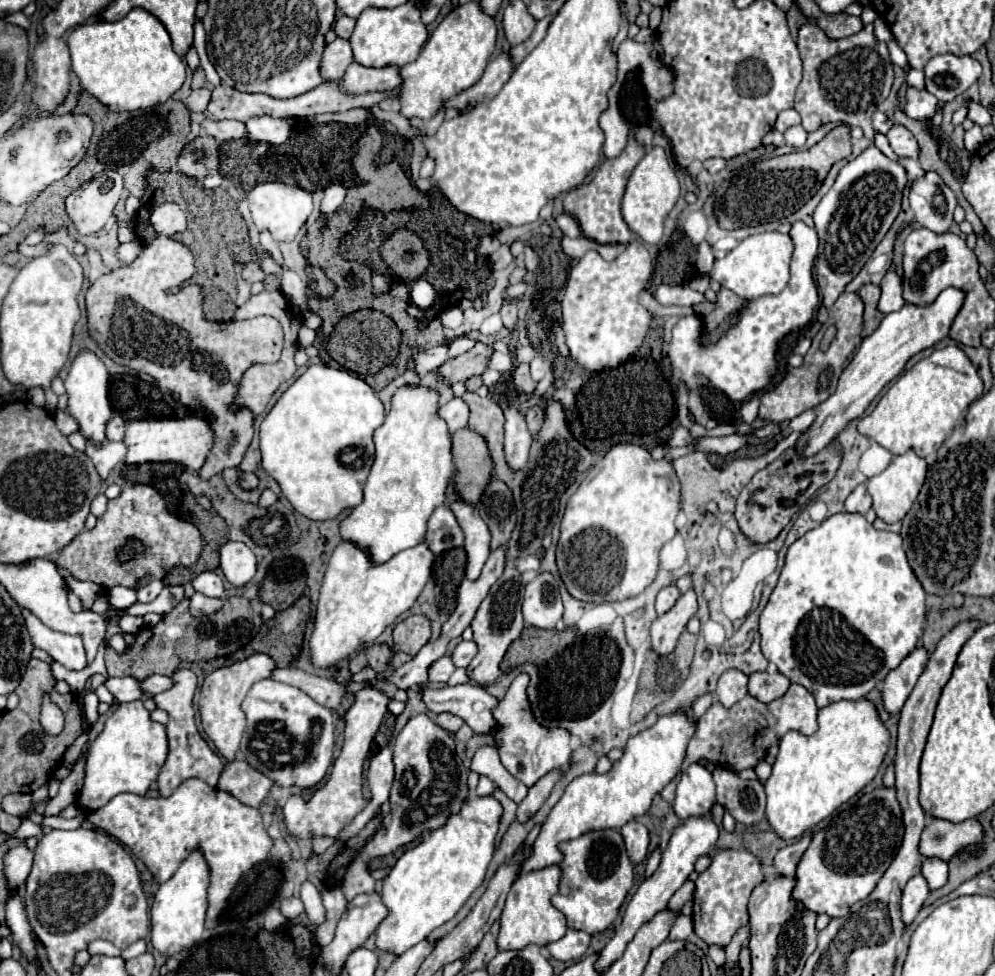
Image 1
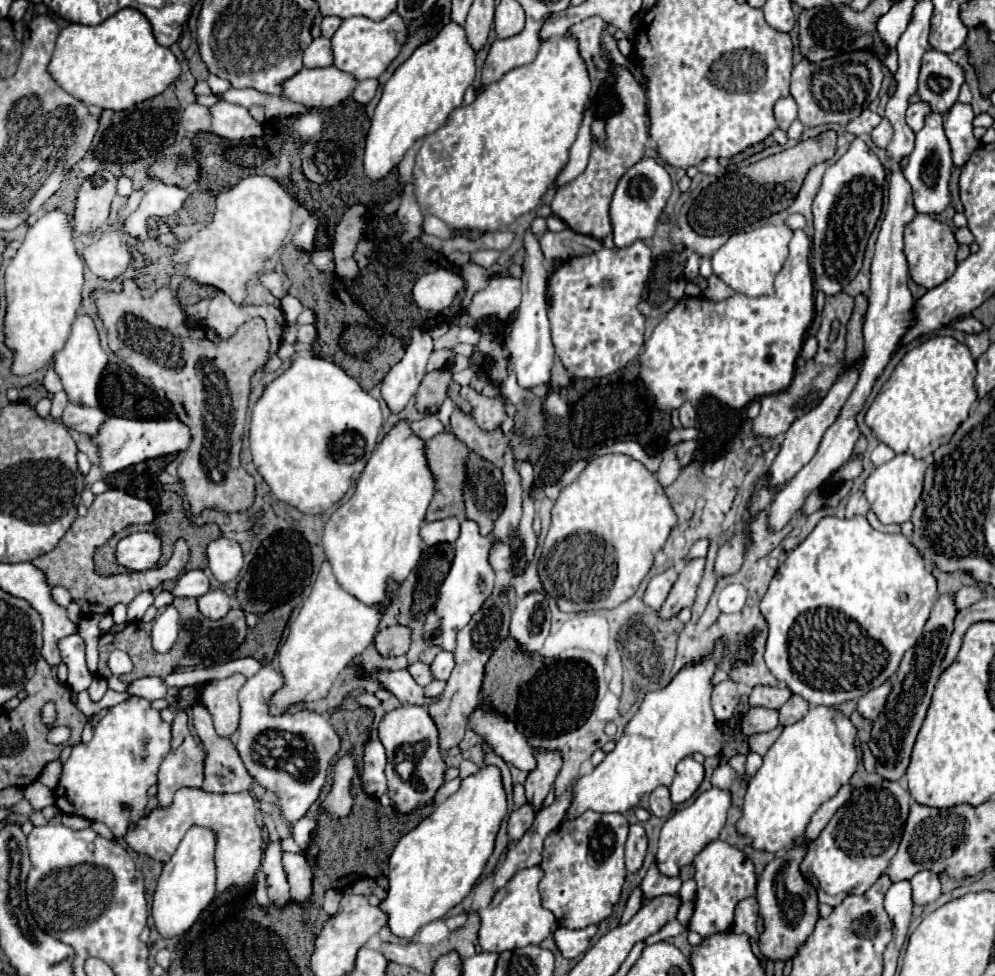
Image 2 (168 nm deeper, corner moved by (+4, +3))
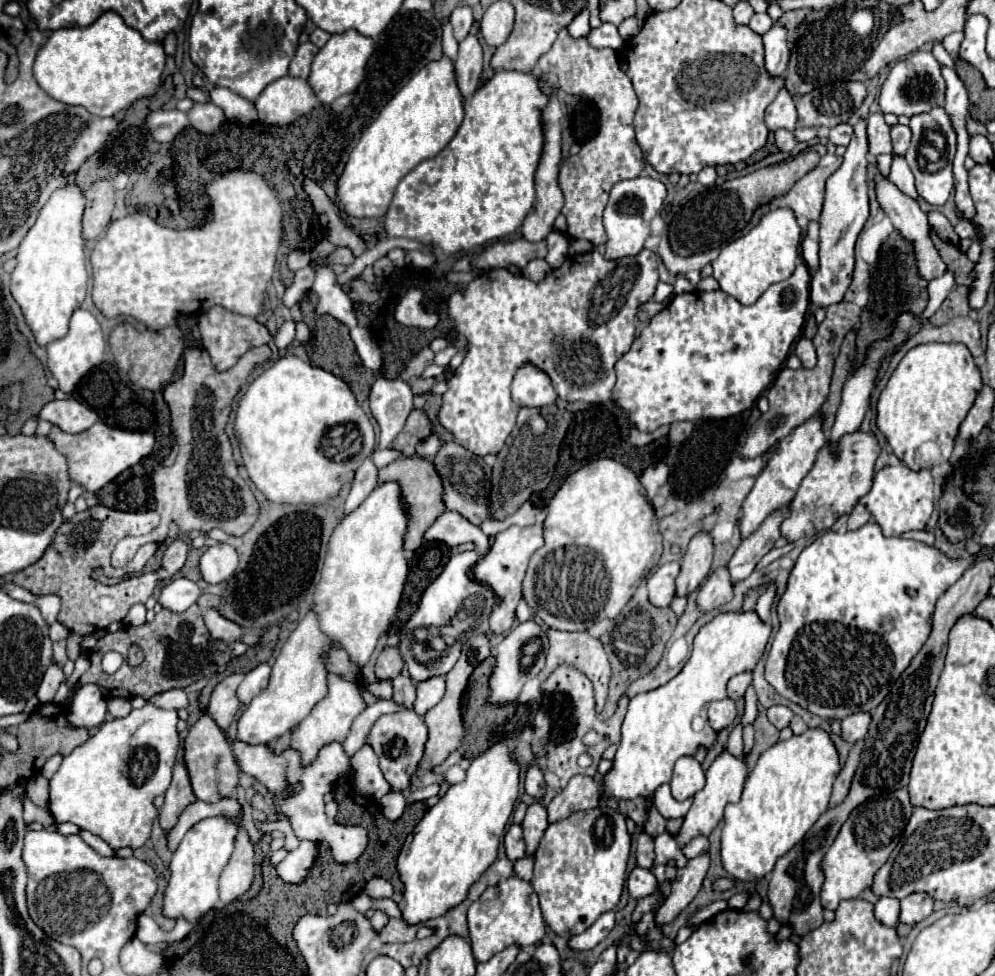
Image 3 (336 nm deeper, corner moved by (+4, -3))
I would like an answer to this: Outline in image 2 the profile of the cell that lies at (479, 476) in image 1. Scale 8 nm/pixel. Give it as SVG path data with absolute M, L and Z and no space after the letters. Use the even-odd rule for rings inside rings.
M440 432L434 438L424 442L424 450L426 450L426 462L428 468L434 476L436 482L436 490L432 496L432 502L428 506L426 512L426 522L434 522L434 520L442 520L448 516L456 516L456 518L464 518L464 500L462 500L462 484L464 484L464 474L466 474L466 458L468 458L468 448L454 436L448 432Z

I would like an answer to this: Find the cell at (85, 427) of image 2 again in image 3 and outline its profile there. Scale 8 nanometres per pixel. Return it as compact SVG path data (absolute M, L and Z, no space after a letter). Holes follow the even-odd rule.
M74 398L68 400L52 400L40 410L42 420L50 420L60 430L68 434L80 434L88 430L96 420L98 414L88 408L88 405Z

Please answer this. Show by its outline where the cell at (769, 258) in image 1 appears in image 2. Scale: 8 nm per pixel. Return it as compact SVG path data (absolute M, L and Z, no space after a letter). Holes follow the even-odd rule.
M766 224L752 232L740 232L728 238L724 246L720 246L712 256L714 274L726 282L734 292L746 294L750 298L772 294L772 282L776 274L782 270L788 258L788 242L792 238L792 230L786 224Z

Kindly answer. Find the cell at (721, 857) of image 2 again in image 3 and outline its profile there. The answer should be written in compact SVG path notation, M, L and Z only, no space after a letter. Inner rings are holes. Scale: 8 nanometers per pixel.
M700 836L700 838L694 838L694 840L692 840L684 850L682 850L682 854L684 854L688 860L692 860L692 858L696 858L696 856L700 856L700 854L708 852L708 848L710 848L708 838Z

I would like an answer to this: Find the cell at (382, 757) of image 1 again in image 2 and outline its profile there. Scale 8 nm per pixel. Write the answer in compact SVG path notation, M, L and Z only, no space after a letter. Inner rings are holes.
M378 738L366 742L364 746L364 762L362 762L362 788L366 794L380 798L387 792L386 776L384 766L387 758L384 754L384 746Z

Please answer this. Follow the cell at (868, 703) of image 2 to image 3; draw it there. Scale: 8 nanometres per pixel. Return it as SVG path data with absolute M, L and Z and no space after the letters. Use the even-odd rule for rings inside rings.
M856 712L842 720L842 738L850 744L864 740L868 734L868 724L872 722L872 716L868 712Z

